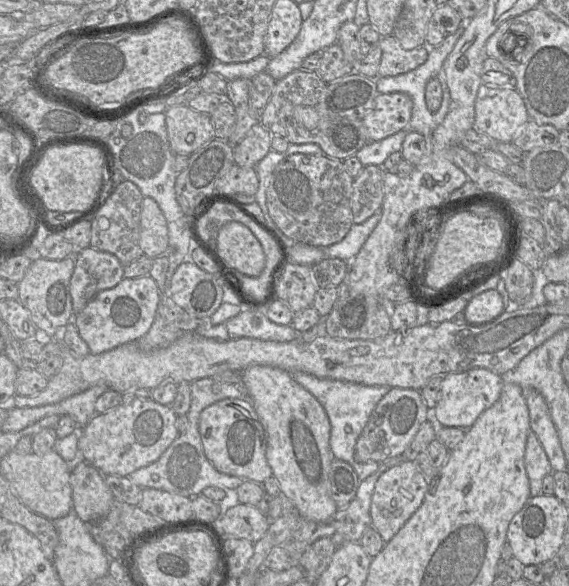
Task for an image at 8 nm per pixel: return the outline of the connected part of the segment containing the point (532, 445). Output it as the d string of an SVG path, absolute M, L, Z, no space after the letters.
M534 432L527 438L524 464L530 484L530 495L536 497L541 494L541 487L545 476L552 474L547 454Z

